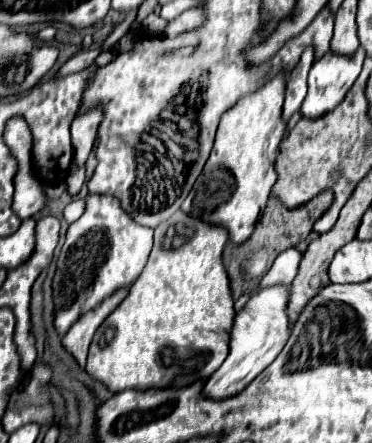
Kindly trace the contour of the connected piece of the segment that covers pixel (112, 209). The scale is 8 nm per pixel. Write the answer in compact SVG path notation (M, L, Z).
M87 195L85 203L87 209L81 219L69 225L53 279L55 327L59 335L65 335L83 313L91 311L107 295L133 283L143 271L153 247L153 229L135 223L121 209L119 199L107 195Z

